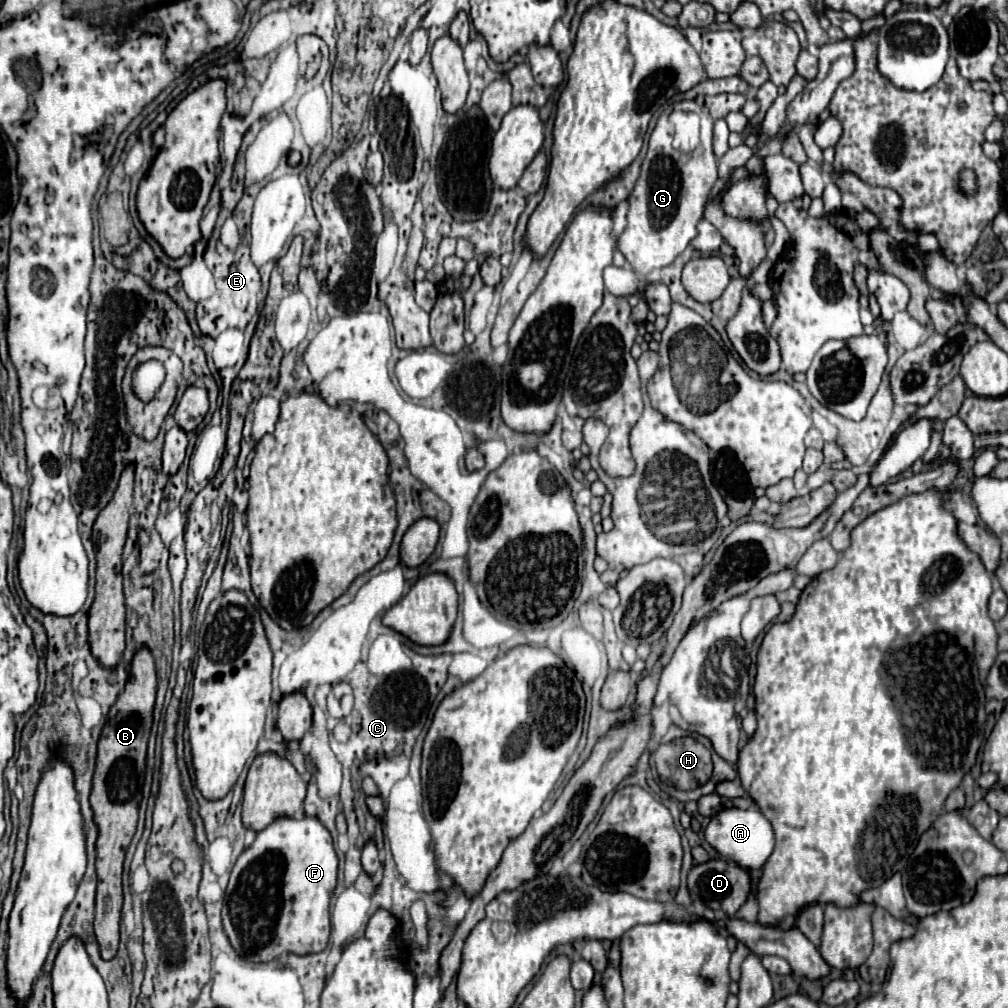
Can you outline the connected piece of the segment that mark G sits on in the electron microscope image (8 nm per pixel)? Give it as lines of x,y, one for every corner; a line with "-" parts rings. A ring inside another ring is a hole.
694,100
672,104
662,112
656,128
652,130
640,176
632,194
628,196
628,226
618,240
618,250
640,276
646,276
654,268
672,264
674,258
684,252
684,248
696,236
696,224
704,214
704,206
716,180
718,162
712,152
712,120
-
672,110
694,110
702,116
702,144
692,154
682,156
680,152
672,152
672,126
668,120

